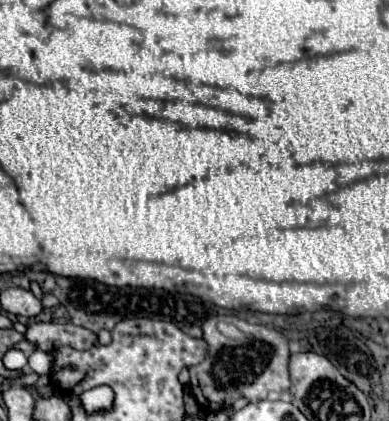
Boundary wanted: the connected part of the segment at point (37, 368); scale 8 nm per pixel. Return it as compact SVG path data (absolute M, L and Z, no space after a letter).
M33 351L33 355L29 357L29 367L37 375L49 375L51 367L53 367L53 357L49 353L43 353L43 351Z

